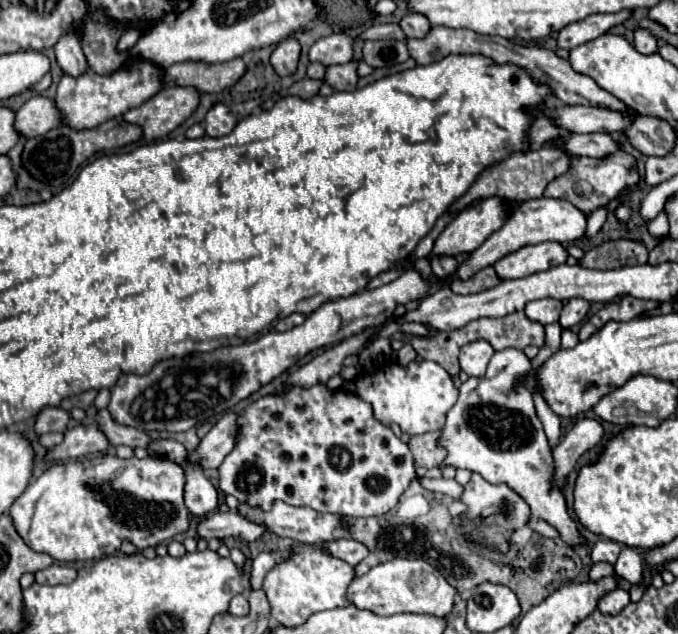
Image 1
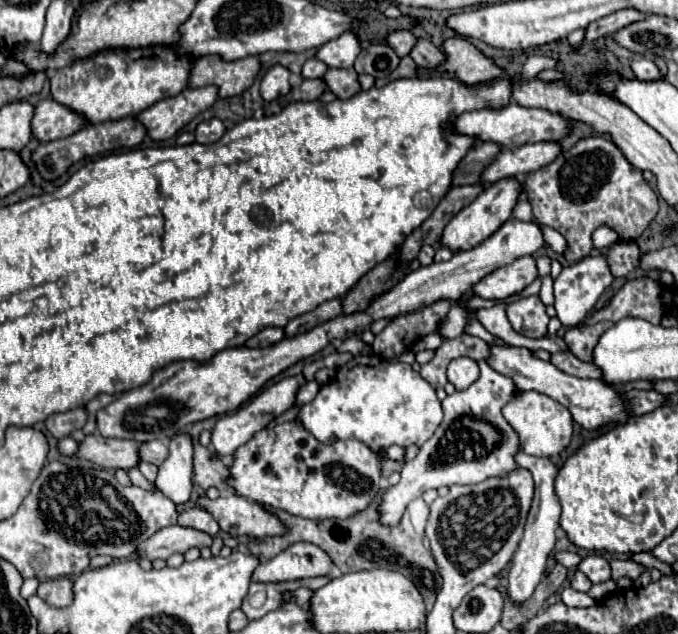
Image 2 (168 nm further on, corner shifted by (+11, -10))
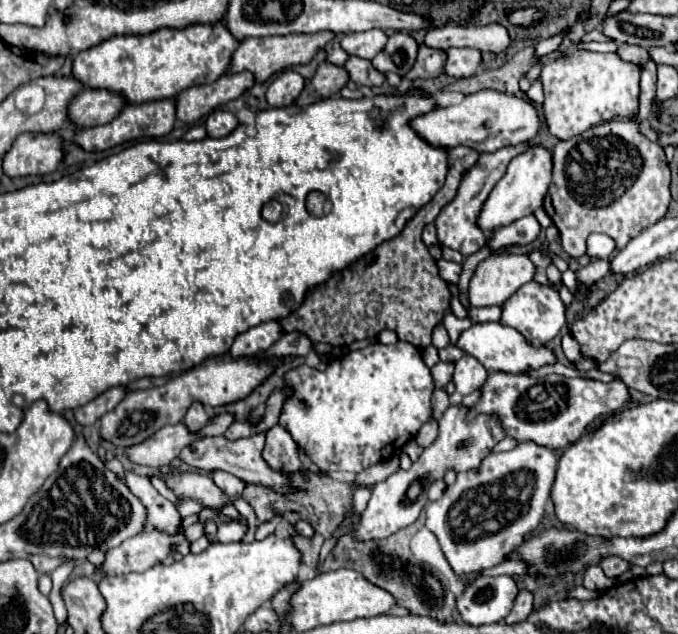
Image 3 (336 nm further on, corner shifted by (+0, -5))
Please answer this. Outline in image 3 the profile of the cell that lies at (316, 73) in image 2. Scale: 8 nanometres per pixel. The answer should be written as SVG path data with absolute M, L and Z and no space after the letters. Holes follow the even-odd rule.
M338 45L338 47L334 47L330 53L328 53L328 57L326 57L326 61L328 63L332 63L332 65L338 65L338 67L342 67L344 63L346 63L346 59L348 59L348 53Z

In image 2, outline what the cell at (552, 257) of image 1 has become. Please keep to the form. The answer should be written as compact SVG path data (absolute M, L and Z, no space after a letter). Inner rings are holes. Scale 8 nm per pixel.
M531 256L517 258L509 266L497 268L495 272L481 278L473 288L471 294L479 296L483 300L505 300L517 292L521 292L525 286L529 286L537 278L535 260Z

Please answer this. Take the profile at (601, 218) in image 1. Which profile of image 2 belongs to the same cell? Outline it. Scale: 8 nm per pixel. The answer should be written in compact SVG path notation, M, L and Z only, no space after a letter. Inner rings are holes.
M537 224L537 226L539 226L539 228L541 228L541 232L543 232L543 240L545 240L545 244L547 244L553 252L563 254L563 252L565 252L565 248L567 248L565 238L563 238L557 230L553 230L553 228L549 228L549 226L543 226L543 224Z

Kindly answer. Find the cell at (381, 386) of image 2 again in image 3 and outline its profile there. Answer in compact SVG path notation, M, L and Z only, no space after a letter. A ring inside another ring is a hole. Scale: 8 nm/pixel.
M398 341L394 345L372 343L366 349L352 351L342 359L332 361L326 371L300 365L286 373L286 385L296 389L294 397L284 403L280 425L284 425L304 453L318 465L320 471L350 471L360 473L370 465L398 453L420 427L432 419L434 381L430 369L422 361L418 347Z

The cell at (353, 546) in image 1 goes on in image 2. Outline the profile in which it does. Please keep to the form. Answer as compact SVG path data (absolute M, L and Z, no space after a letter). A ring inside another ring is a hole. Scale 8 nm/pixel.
M295 542L277 554L273 560L261 562L253 580L257 582L287 582L299 578L325 576L333 568L333 562L321 548L311 542Z

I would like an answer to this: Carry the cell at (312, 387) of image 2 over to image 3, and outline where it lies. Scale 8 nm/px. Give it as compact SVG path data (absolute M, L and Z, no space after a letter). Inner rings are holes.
M274 425L266 433L266 447L264 447L264 459L274 471L290 471L296 473L302 469L302 461L298 455L298 445L292 439L292 435L282 425Z

